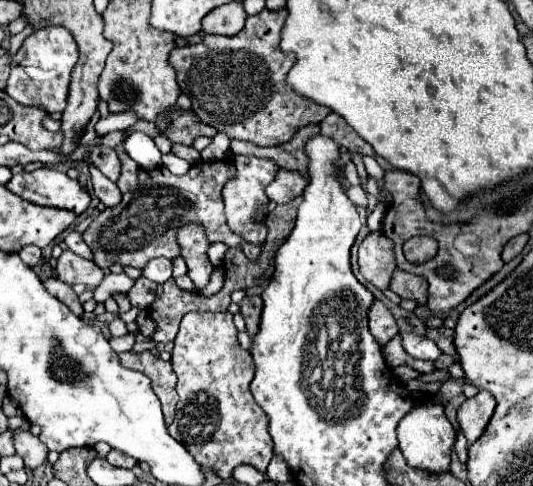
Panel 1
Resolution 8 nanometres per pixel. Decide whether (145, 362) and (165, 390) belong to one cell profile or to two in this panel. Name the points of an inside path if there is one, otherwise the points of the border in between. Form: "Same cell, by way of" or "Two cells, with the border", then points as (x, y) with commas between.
Same cell, by way of (162, 381)

